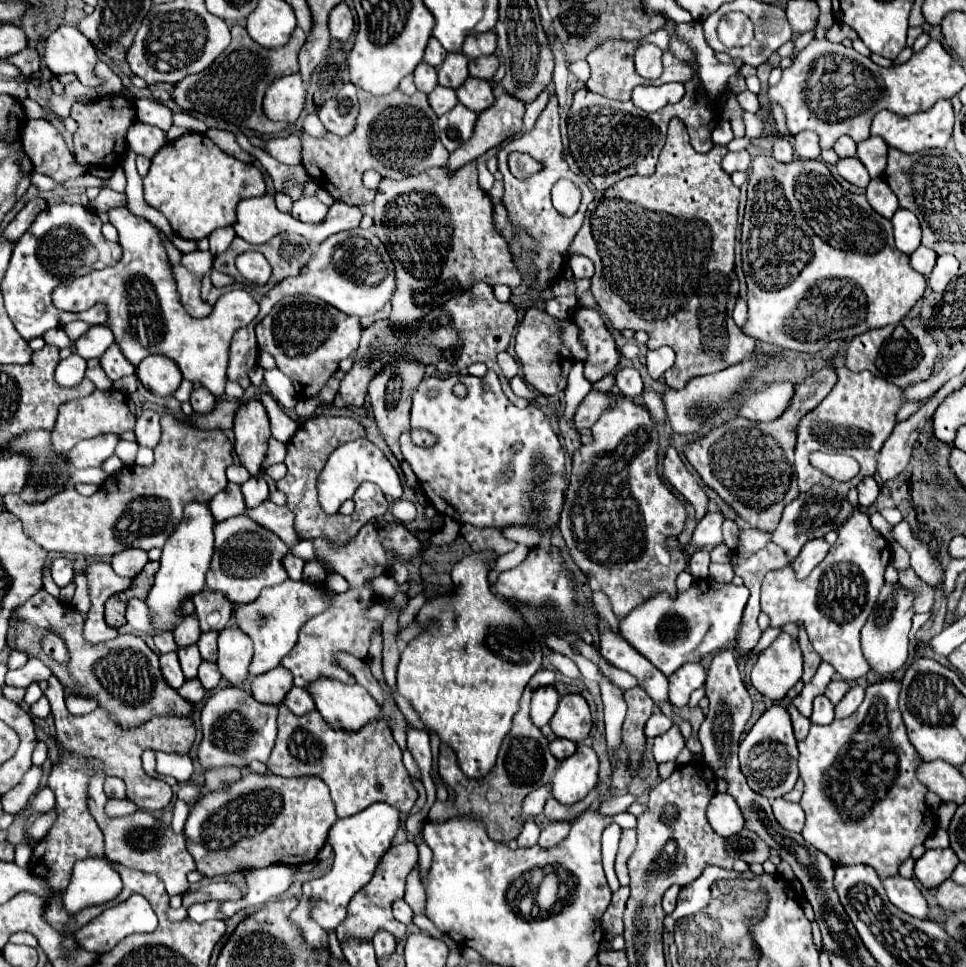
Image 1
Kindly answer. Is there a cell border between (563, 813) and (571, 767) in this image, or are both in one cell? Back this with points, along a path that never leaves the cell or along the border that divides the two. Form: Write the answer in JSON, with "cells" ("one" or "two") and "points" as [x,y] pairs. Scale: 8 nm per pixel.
{"cells":"two","points":[[552,796],[559,803],[571,806],[585,800],[588,794],[597,787]]}

